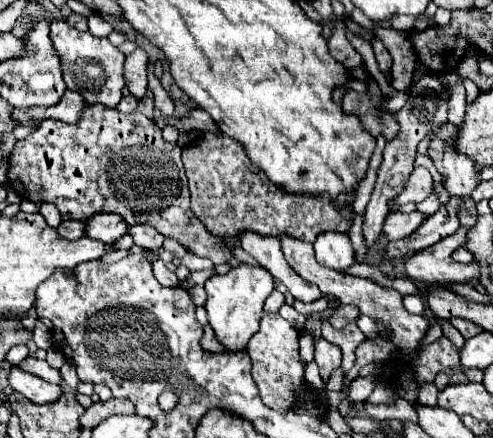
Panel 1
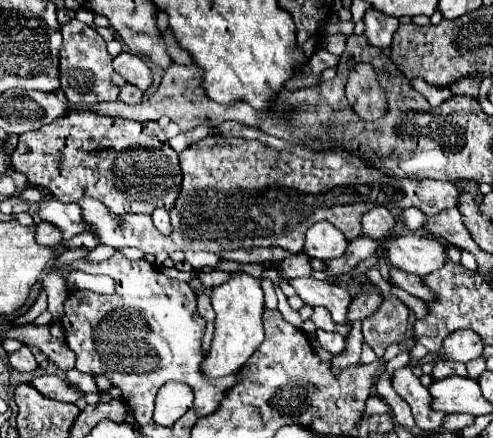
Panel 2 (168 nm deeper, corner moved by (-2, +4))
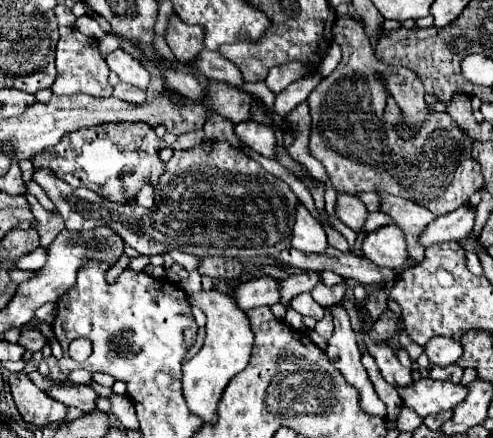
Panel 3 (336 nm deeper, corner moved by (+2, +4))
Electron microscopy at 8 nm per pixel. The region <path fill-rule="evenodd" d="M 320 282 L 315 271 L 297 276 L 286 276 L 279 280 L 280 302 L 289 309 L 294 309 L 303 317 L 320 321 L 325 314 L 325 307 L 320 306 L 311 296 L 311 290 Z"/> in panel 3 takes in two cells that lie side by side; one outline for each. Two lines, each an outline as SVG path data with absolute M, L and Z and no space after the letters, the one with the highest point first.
M315 271L300 274L297 276L286 276L279 280L280 302L289 307L289 299L302 292L311 292L312 288L320 282L319 276Z
M302 292L289 299L289 309L294 309L296 313L300 313L303 317L311 317L316 321L320 321L325 314L325 307L315 302L311 292Z

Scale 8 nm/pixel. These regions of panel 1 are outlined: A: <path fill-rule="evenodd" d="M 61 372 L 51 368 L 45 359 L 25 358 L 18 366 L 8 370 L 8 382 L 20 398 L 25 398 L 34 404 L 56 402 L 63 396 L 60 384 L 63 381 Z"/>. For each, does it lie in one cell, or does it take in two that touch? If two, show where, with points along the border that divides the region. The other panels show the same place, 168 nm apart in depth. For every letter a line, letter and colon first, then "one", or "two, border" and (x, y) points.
A: two, border (17, 367), (45, 381), (59, 385)

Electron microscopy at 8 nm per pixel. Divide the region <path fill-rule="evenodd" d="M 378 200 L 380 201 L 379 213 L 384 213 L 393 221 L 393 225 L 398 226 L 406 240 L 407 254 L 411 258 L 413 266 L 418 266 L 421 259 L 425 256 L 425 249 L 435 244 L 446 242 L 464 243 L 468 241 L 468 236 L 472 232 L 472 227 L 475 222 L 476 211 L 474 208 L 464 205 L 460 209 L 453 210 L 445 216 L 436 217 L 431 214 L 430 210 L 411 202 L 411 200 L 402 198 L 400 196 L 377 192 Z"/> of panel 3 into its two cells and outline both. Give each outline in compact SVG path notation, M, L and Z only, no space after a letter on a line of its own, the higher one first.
M383 191L377 192L377 194L380 201L379 213L389 216L393 225L402 230L406 240L408 257L411 258L413 266L418 266L425 256L425 249L417 243L417 238L421 231L424 231L424 227L436 218L436 215L400 196L387 194Z
M464 205L460 209L453 210L445 216L436 217L428 226L424 227L417 243L424 249L435 244L446 242L464 243L472 232L476 211L474 208Z

